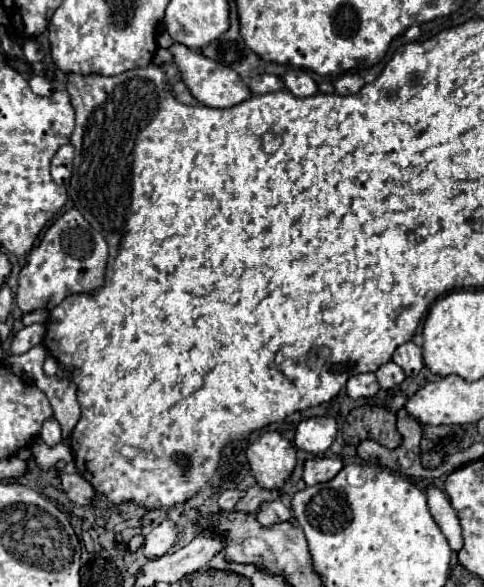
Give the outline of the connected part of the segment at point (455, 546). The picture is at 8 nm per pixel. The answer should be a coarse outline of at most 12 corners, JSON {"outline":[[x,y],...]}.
{"outline":[[428,487],[430,513],[450,549],[458,553],[464,545],[462,527],[448,497]]}

